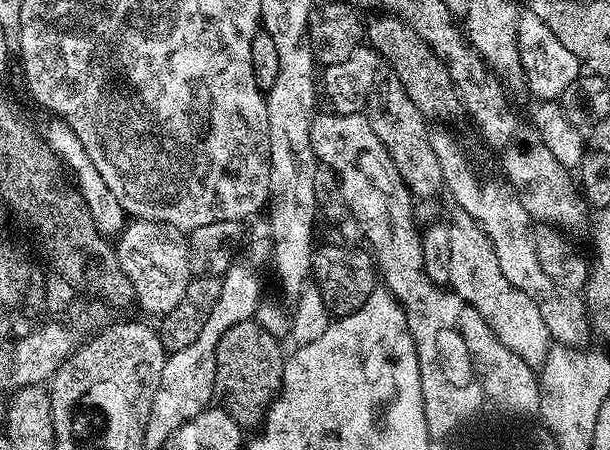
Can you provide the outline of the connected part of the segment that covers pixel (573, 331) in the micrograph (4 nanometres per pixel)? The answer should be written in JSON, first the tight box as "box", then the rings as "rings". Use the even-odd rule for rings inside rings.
{"box":[430,129,592,347],"rings":[[[431,129],[430,143],[440,160],[445,193],[454,197],[461,213],[478,221],[496,252],[500,272],[504,272],[506,279],[520,292],[524,292],[524,296],[528,296],[532,304],[536,304],[544,324],[548,324],[551,339],[557,345],[585,347],[589,343],[586,341],[591,341],[592,331],[583,295],[579,291],[558,286],[556,280],[552,280],[552,276],[548,276],[548,272],[540,268],[540,260],[536,260],[535,223],[528,216],[528,212],[524,212],[524,204],[520,204],[509,182],[497,182],[494,178],[482,179],[473,160],[462,151],[461,144],[446,130]]]}

